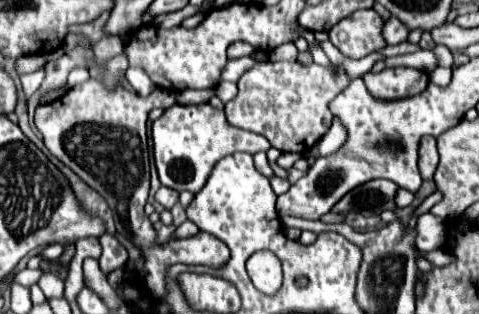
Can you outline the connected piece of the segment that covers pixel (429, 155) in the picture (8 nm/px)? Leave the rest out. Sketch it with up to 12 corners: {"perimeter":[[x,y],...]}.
{"perimeter":[[435,138],[421,140],[421,168],[423,180],[433,178],[439,152]]}

